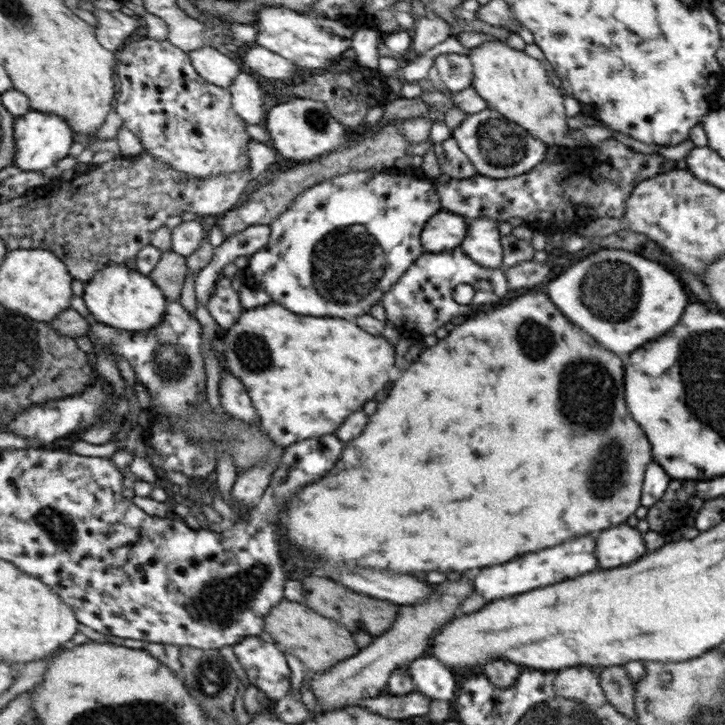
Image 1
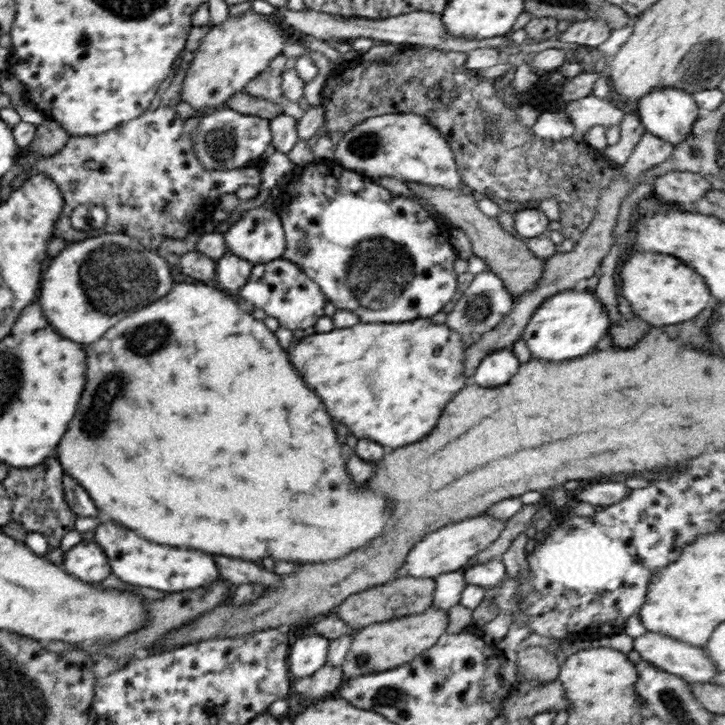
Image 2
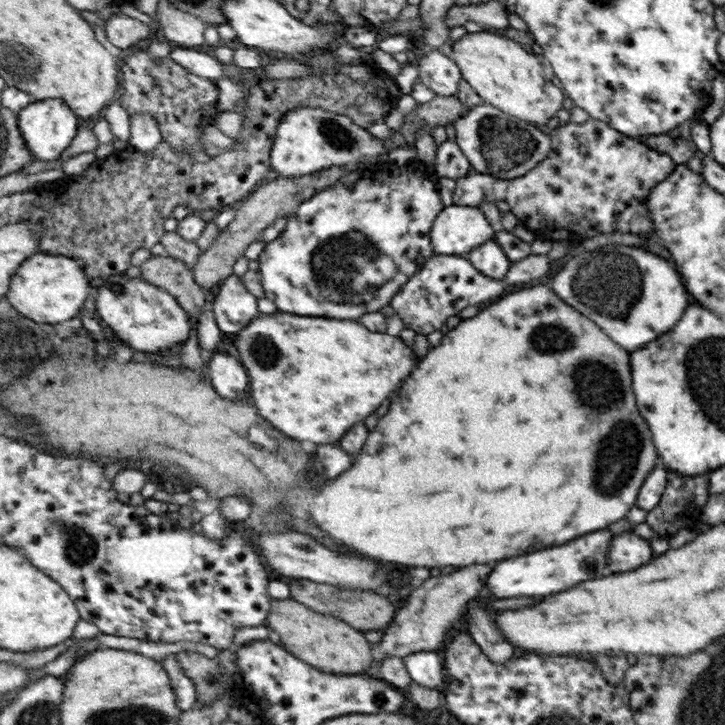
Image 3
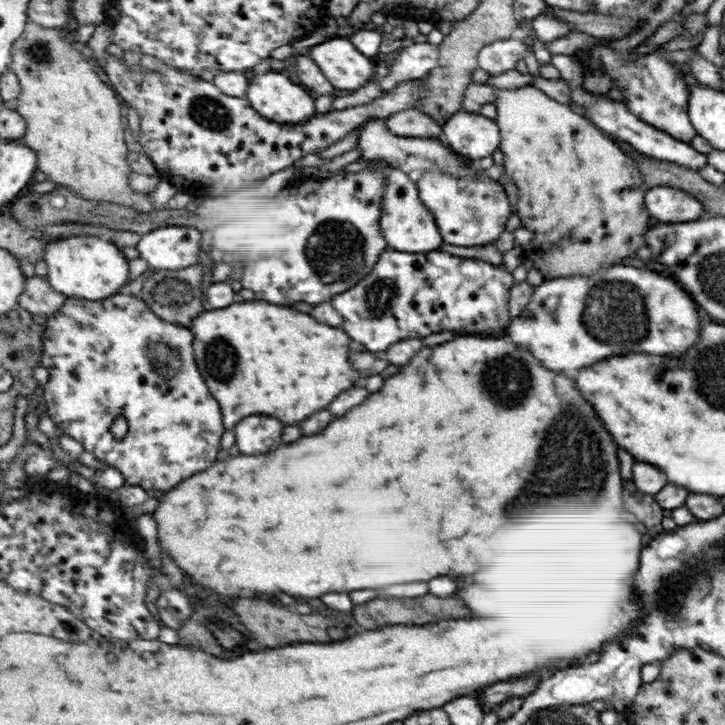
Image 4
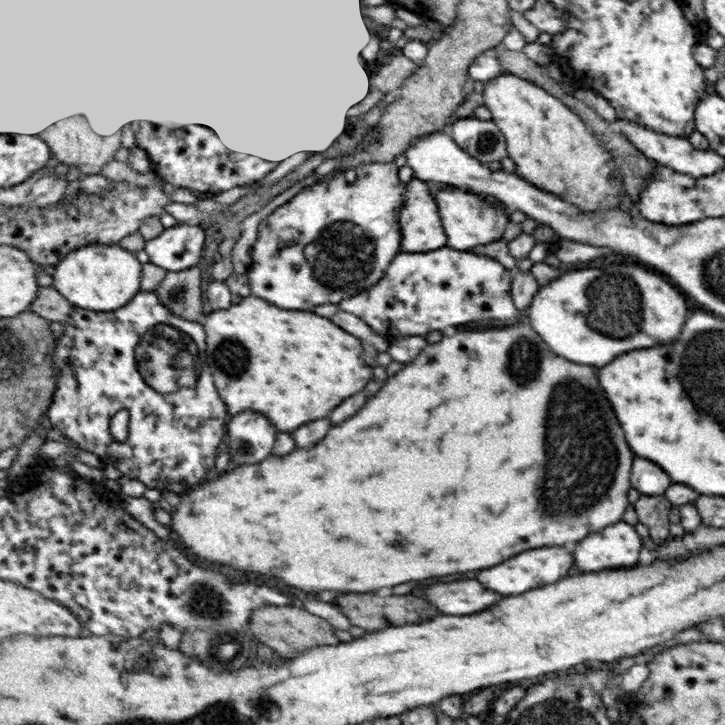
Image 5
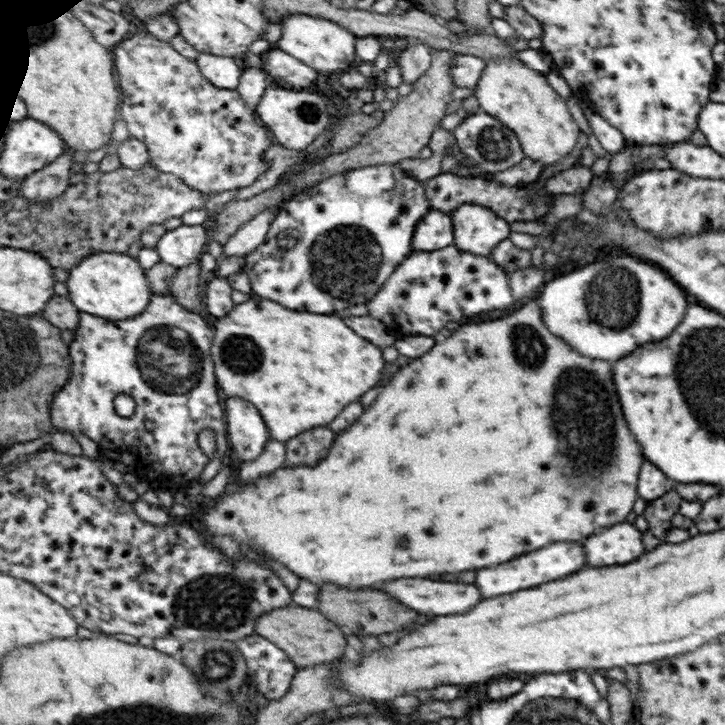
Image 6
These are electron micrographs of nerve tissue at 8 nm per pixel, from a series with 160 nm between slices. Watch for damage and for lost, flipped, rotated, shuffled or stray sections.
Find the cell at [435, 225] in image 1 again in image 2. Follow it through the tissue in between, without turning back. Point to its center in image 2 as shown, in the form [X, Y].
[257, 237]

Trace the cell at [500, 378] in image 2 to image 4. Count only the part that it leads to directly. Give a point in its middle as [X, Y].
[259, 434]

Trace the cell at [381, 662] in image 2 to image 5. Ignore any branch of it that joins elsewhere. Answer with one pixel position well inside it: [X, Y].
[291, 631]

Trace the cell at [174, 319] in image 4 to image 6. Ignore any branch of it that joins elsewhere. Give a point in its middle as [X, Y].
[186, 285]

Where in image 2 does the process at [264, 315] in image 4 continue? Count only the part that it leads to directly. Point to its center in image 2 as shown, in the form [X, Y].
[385, 382]

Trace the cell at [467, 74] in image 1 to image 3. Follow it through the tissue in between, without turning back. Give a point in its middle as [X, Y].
[438, 71]

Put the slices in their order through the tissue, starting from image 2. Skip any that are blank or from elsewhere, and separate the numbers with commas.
2, 3, 1, 6, 5, 4

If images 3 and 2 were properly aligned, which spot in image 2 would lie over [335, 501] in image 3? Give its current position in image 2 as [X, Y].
[389, 501]

